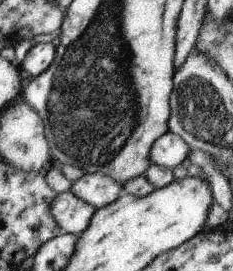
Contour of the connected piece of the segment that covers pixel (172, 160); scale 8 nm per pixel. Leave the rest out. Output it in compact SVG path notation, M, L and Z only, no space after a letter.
M166 132L154 141L150 147L150 164L159 165L163 168L174 168L180 165L189 155L189 147L173 133Z

